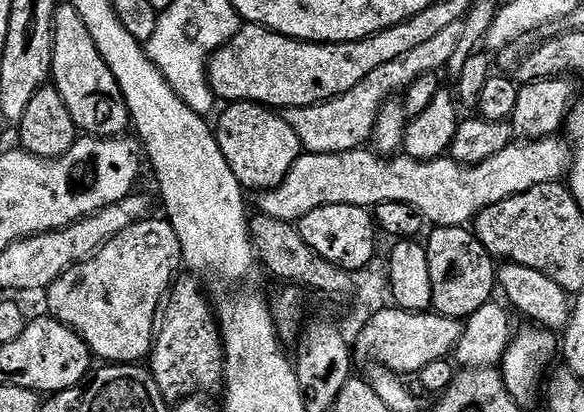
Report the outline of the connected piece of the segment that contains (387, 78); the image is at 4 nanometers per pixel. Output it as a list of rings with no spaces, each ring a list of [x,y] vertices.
[[[458,22],[444,28],[433,40],[413,48],[413,52],[404,58],[389,60],[389,64],[381,64],[381,68],[369,72],[357,88],[349,88],[341,98],[331,98],[328,102],[319,102],[316,106],[293,106],[282,111],[283,119],[297,132],[302,149],[309,154],[340,154],[366,147],[371,140],[375,121],[384,102],[392,96],[407,89],[417,76],[439,72],[446,67],[453,56],[457,43],[463,35],[463,24]]]

